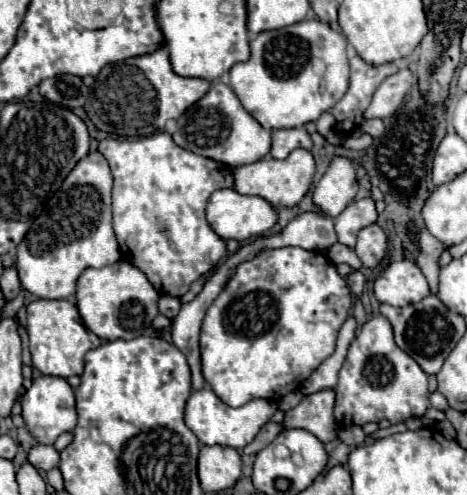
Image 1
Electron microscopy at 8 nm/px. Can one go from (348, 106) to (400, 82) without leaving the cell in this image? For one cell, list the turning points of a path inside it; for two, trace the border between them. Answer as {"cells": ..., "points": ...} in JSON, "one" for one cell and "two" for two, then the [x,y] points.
{"cells":"two","points":[[364,120],[363,113],[371,104],[371,99],[377,87],[387,77],[398,73],[401,66]]}

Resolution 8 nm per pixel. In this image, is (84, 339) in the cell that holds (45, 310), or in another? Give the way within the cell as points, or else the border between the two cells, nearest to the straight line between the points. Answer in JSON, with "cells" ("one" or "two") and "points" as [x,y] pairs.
{"cells":"one","points":[[80,331]]}

